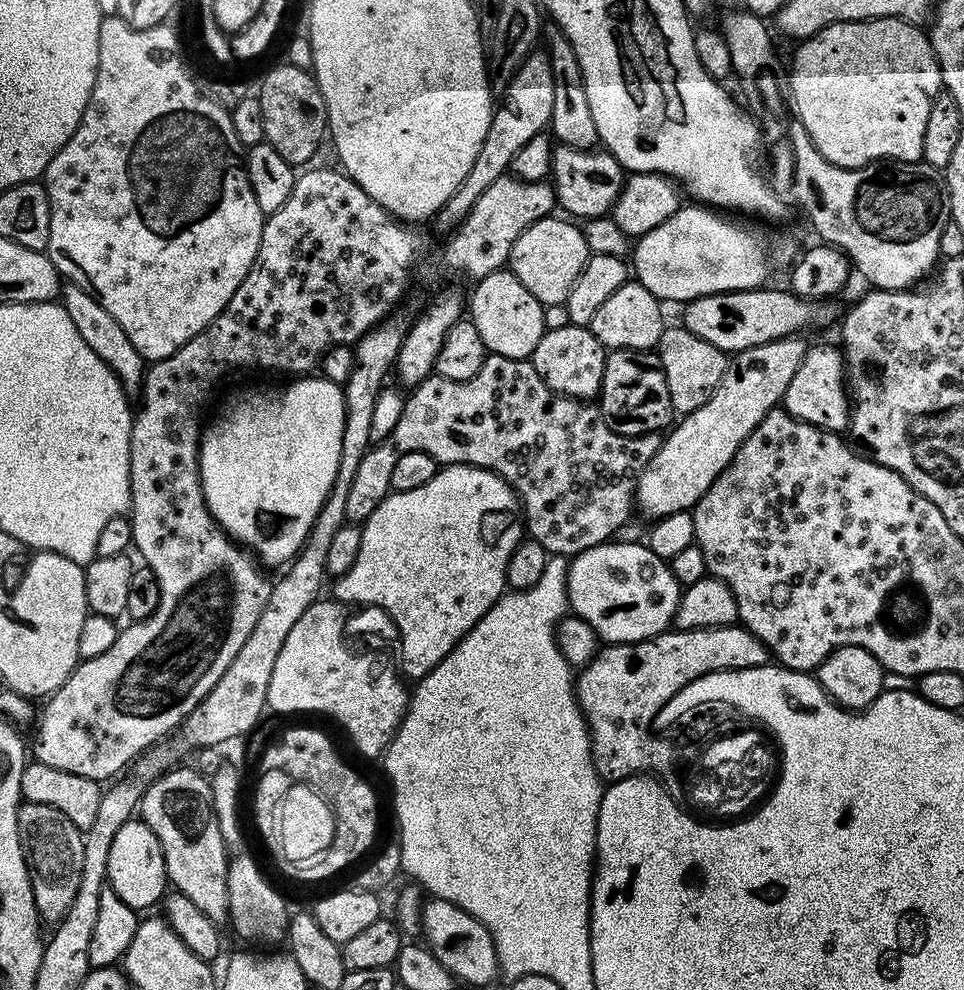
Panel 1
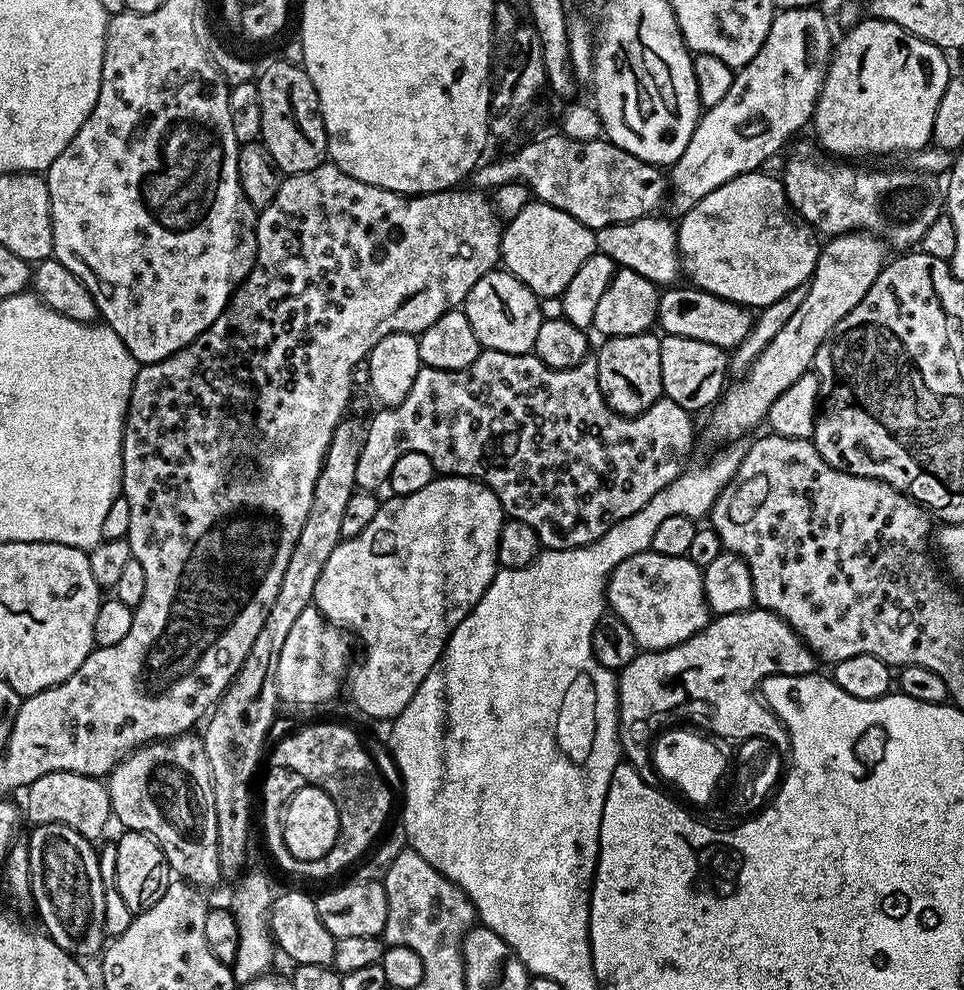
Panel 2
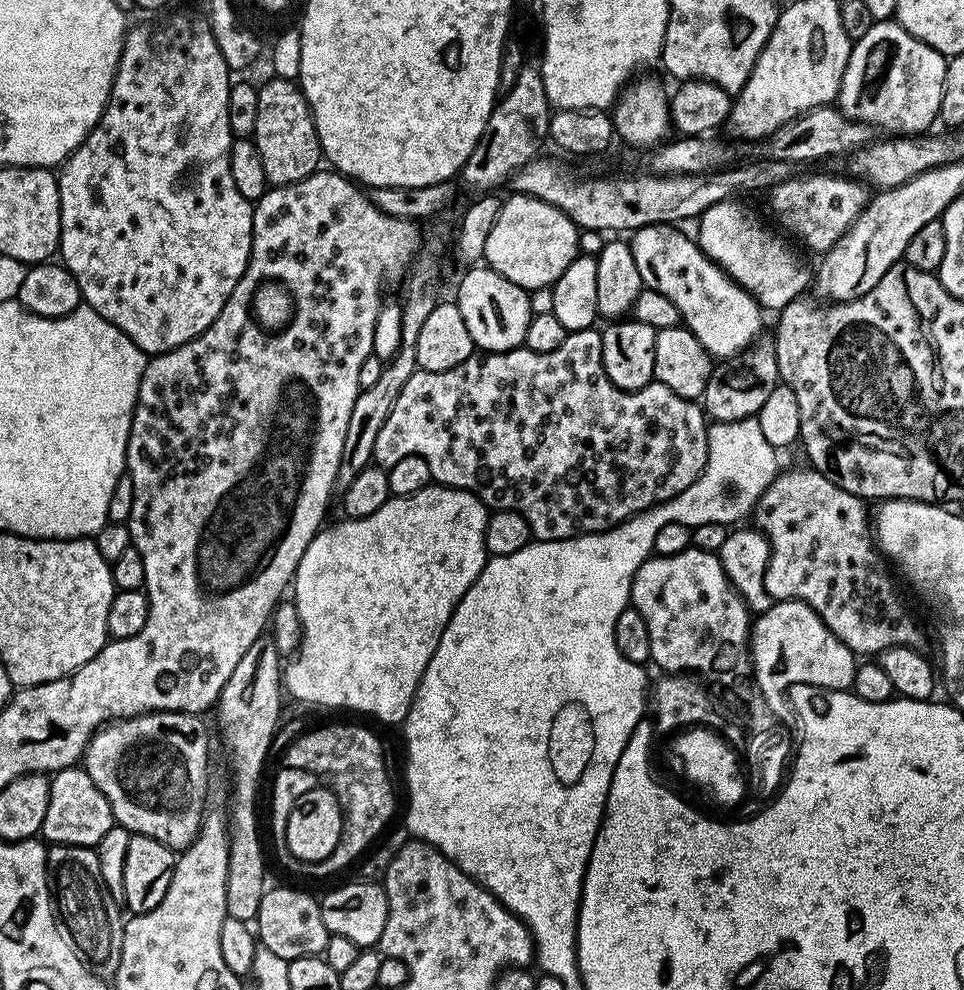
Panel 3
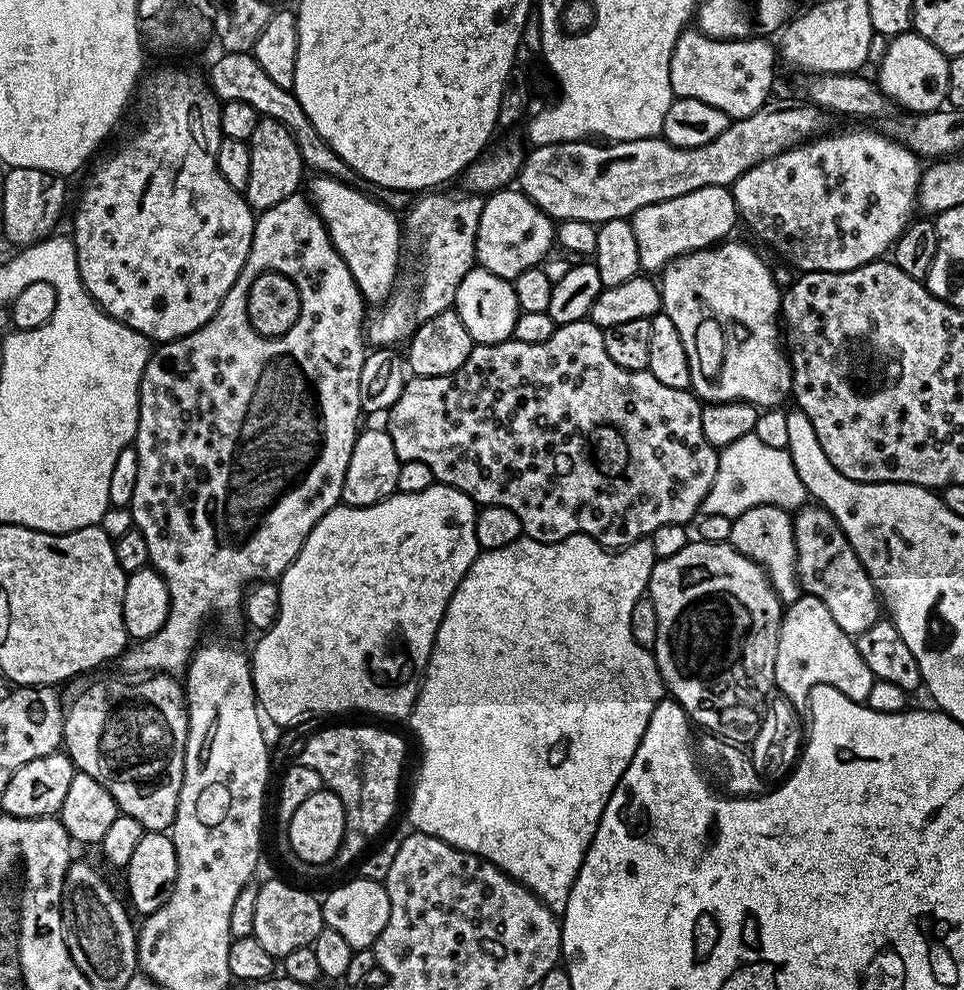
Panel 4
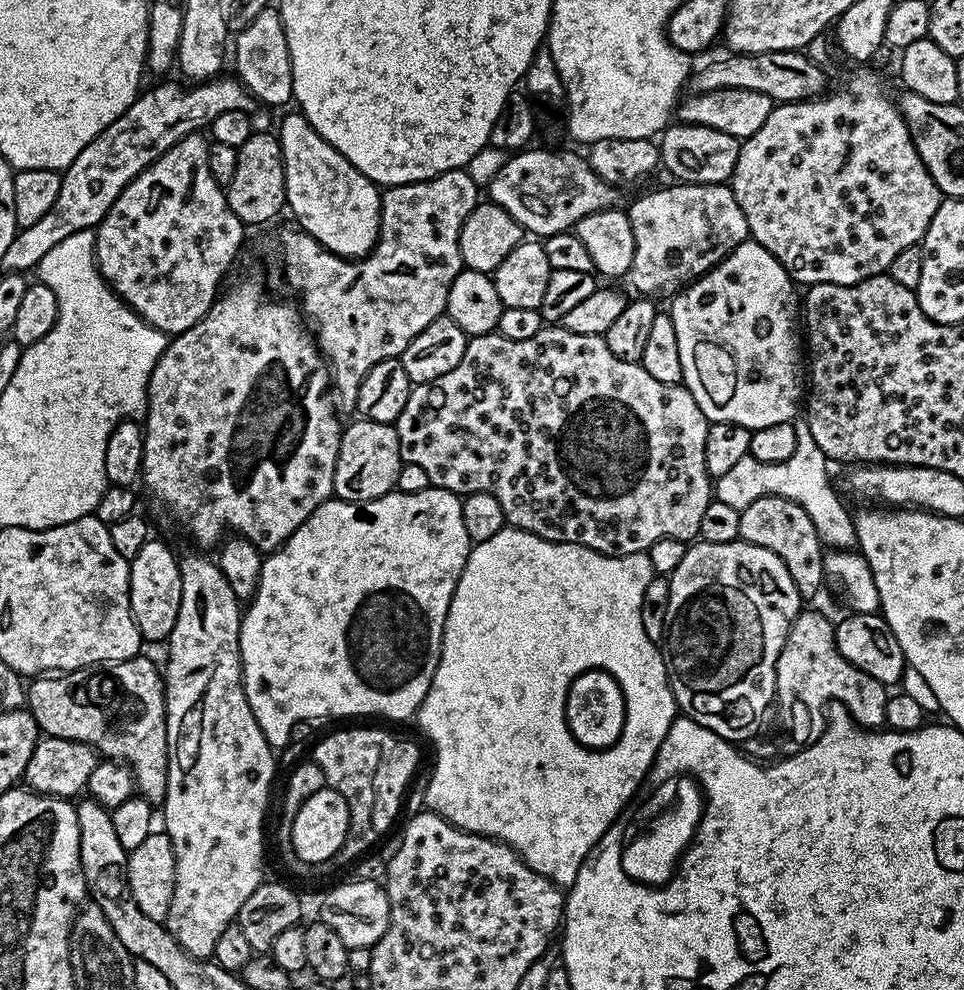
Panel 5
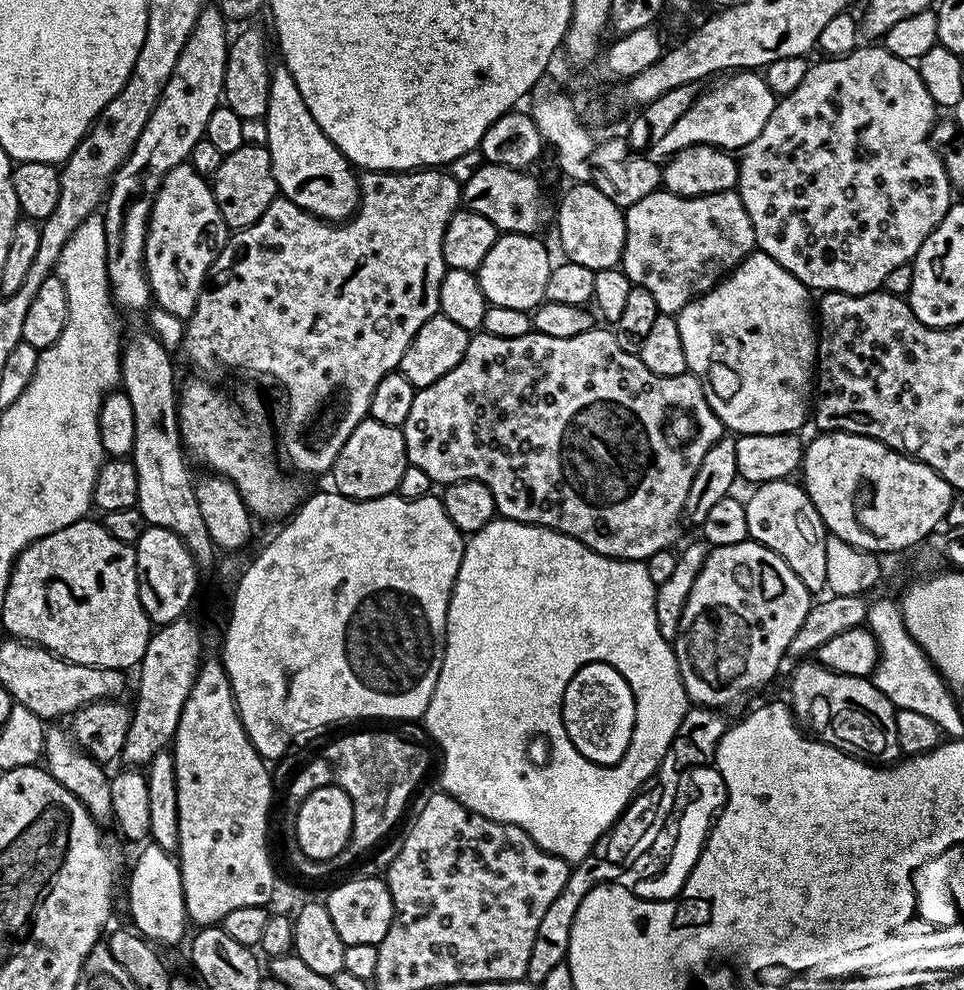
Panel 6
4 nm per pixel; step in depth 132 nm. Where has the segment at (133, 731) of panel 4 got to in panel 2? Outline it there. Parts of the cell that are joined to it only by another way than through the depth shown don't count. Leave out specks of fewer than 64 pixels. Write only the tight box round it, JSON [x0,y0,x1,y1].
[106,734,222,890]

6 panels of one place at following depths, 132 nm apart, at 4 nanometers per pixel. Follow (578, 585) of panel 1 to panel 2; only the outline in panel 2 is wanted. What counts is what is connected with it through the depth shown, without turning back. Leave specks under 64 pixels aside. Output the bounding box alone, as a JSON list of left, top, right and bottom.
[606,550,710,652]

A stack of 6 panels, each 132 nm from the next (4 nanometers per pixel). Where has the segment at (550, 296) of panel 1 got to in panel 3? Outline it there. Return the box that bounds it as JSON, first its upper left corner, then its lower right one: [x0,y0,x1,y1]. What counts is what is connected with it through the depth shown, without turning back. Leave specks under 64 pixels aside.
[483,194,580,288]

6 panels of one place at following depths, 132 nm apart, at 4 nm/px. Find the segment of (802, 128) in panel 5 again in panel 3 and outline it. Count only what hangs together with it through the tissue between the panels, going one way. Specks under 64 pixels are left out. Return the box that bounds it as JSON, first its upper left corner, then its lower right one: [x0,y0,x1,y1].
[767,172,870,254]

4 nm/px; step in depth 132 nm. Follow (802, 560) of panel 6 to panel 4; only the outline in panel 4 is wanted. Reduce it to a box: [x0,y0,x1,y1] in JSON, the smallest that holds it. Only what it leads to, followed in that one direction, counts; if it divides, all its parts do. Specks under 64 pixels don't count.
[727,504,802,606]

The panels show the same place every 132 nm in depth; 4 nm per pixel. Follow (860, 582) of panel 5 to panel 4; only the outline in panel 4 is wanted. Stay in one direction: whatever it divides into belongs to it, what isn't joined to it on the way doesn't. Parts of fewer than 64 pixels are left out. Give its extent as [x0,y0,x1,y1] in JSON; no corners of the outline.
[703,434,809,518]

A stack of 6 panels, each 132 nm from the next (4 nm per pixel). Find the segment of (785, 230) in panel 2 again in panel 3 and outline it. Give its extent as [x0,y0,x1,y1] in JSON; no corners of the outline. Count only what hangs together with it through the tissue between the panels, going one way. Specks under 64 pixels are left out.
[694,199,810,310]

